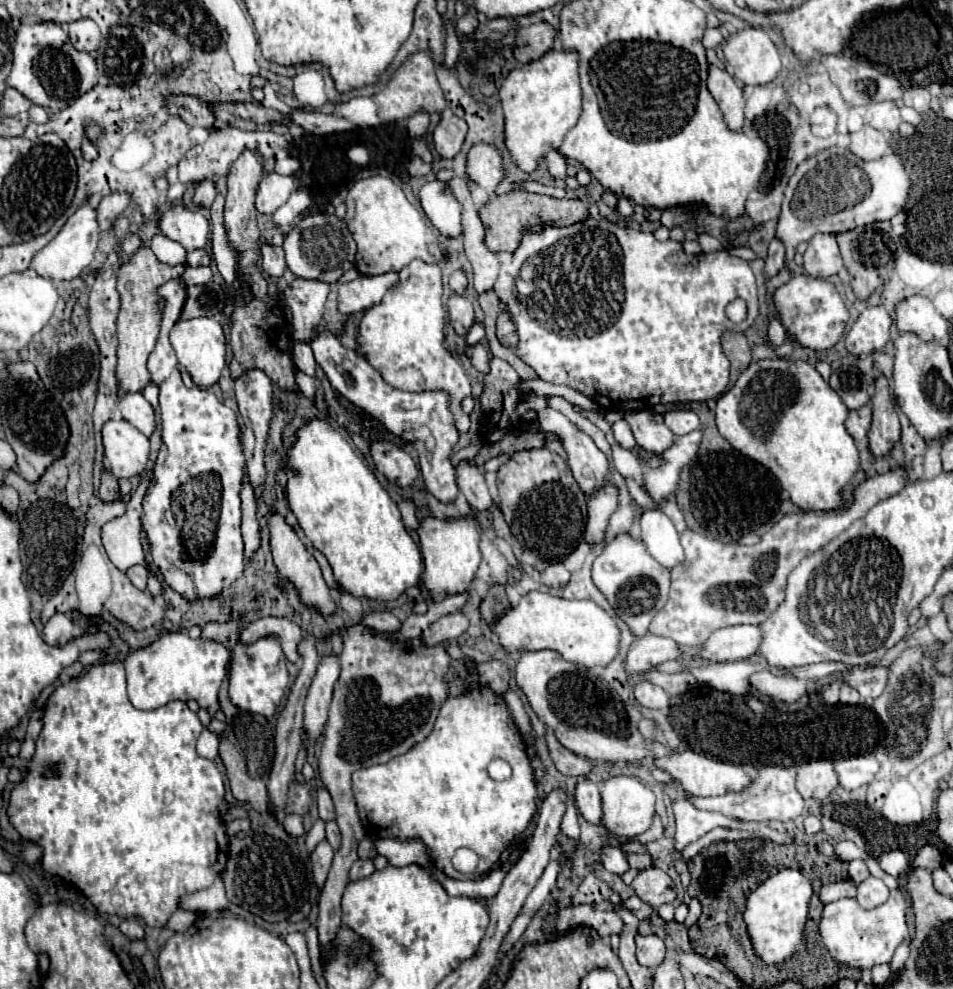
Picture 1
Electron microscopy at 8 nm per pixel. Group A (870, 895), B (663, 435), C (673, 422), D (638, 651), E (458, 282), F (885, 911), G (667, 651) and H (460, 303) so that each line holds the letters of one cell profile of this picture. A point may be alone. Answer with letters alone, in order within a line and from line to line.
A
B
C
D G
E
F
H

